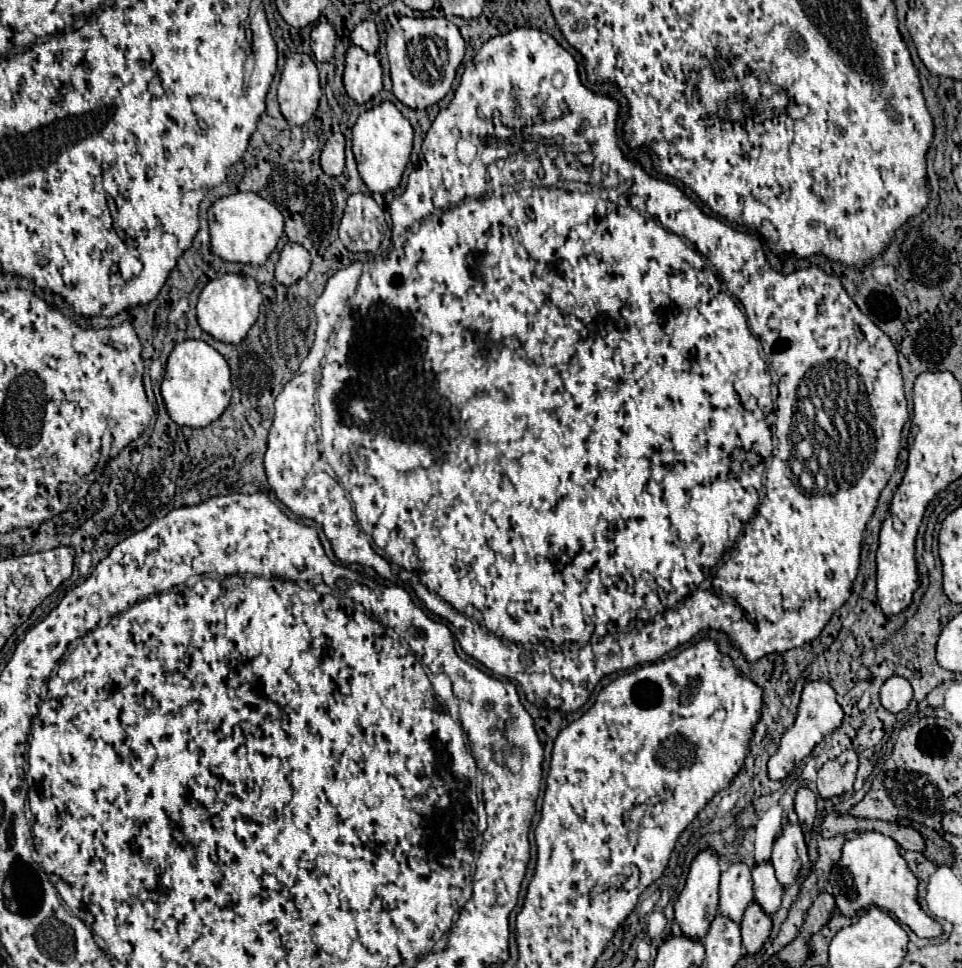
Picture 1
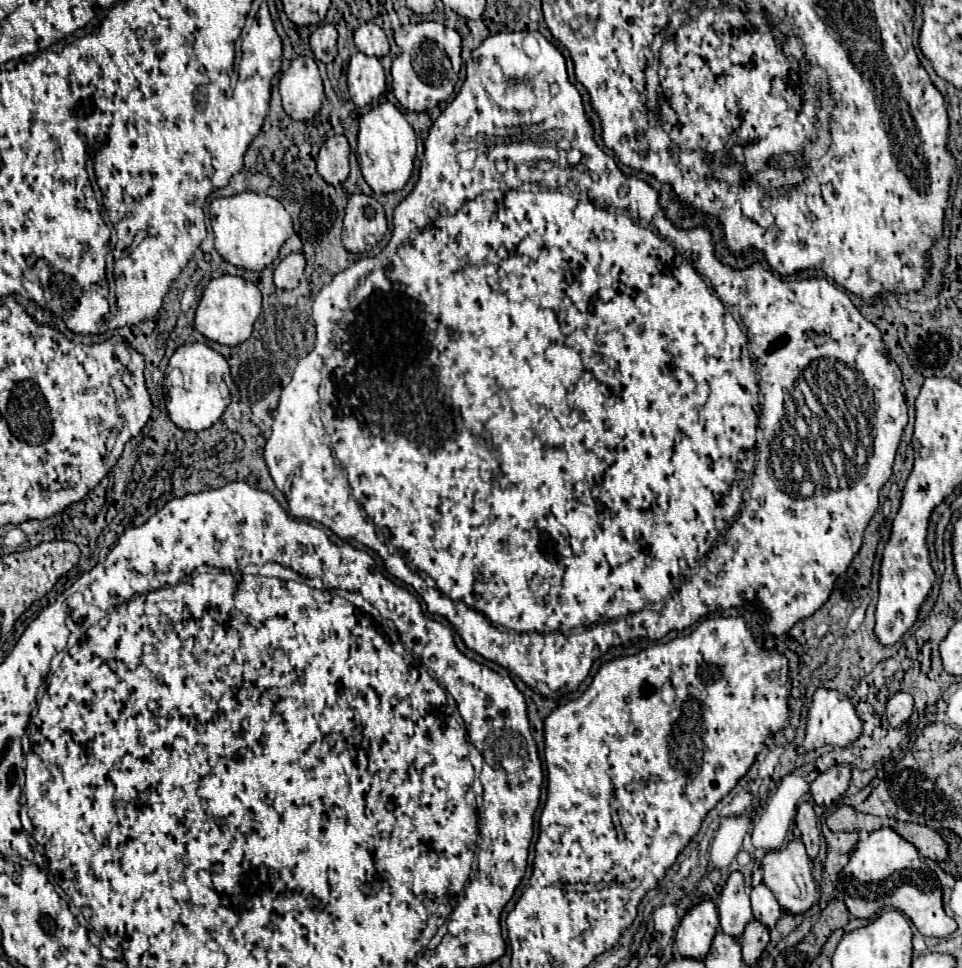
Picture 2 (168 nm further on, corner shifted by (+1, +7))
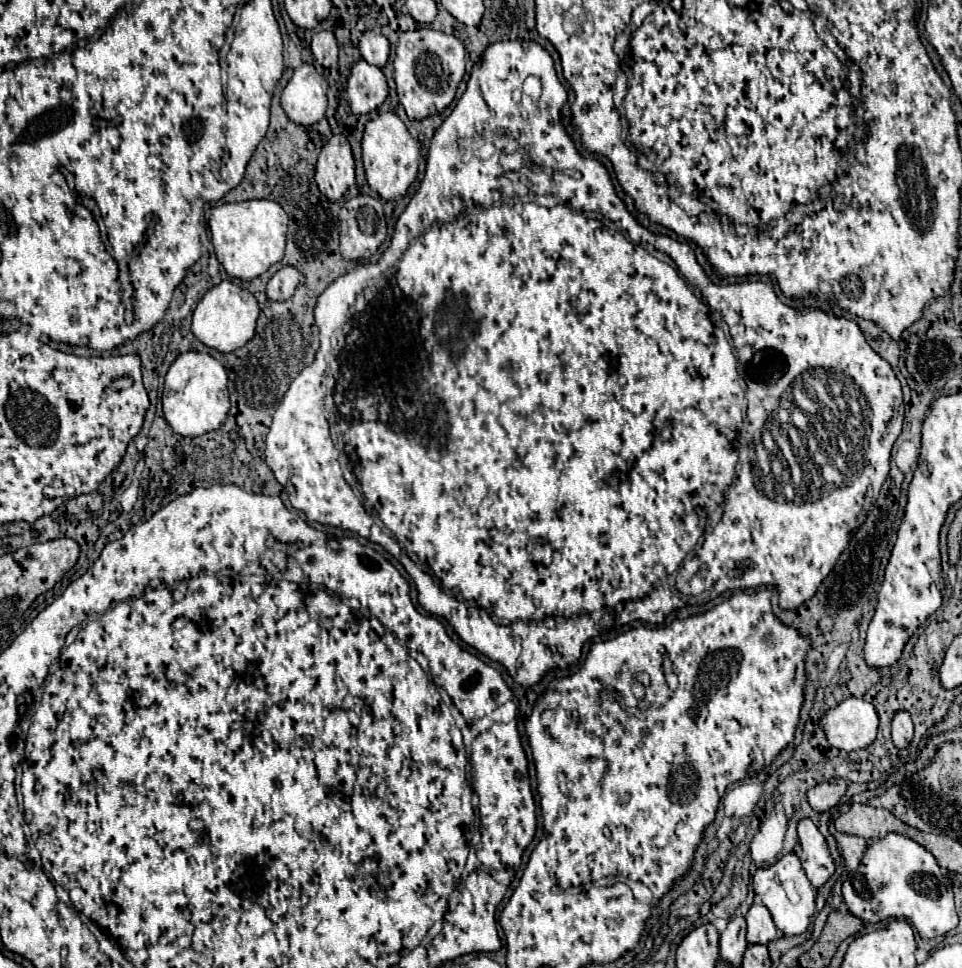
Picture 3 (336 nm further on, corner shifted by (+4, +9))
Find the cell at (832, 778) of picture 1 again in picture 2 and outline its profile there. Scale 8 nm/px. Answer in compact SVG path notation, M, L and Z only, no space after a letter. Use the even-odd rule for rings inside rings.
M834 765L828 773L820 773L816 781L812 781L810 791L818 805L832 805L838 801L850 785L850 767L848 765Z

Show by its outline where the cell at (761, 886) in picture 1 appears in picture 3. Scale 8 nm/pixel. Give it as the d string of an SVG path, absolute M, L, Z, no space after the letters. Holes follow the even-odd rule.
M761 903L751 905L745 921L747 921L747 939L751 945L755 945L755 943L767 945L769 941L773 941L777 937L775 923L765 905L761 905Z

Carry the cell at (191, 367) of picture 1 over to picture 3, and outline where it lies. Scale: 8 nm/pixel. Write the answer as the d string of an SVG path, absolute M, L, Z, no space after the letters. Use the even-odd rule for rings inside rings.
M181 353L169 367L163 389L163 413L171 429L183 437L199 437L203 433L219 429L229 409L231 403L225 367L207 353Z

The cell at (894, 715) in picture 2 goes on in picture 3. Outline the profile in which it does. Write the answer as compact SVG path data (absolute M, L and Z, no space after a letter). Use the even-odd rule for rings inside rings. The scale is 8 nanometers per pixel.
M907 711L895 713L893 723L891 723L891 735L893 735L893 743L895 743L897 749L905 749L911 743L913 723L911 723L911 717L909 717Z

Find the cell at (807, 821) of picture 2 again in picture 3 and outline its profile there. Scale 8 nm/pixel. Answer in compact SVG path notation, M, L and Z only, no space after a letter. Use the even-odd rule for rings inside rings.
M801 819L797 825L799 843L801 843L801 865L815 889L825 885L835 873L835 861L829 853L825 837L819 833L811 819Z

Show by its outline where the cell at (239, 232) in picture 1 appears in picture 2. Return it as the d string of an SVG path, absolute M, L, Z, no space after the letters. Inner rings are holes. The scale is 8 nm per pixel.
M246 191L232 197L214 199L210 205L210 221L214 231L214 247L222 259L250 271L262 271L268 267L278 257L282 243L292 235L290 215L282 203L264 193Z

